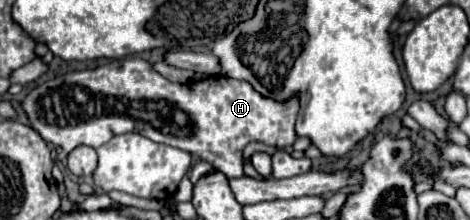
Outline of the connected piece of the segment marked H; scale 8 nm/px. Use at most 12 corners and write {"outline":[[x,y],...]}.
{"outline":[[119,59],[37,85],[29,125],[69,155],[141,133],[243,177],[291,147],[297,101]]}

